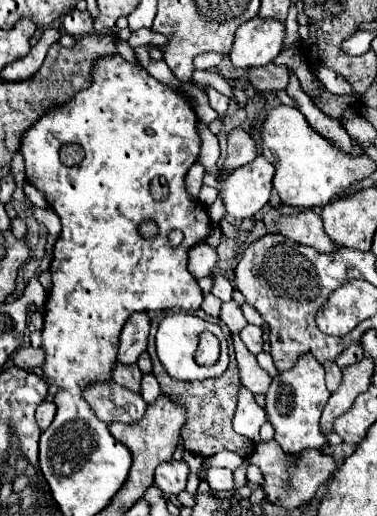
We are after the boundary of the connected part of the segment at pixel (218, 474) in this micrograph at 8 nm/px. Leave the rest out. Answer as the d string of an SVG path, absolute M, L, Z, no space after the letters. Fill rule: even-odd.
M208 469L206 481L212 493L230 493L234 491L234 475L230 469Z

